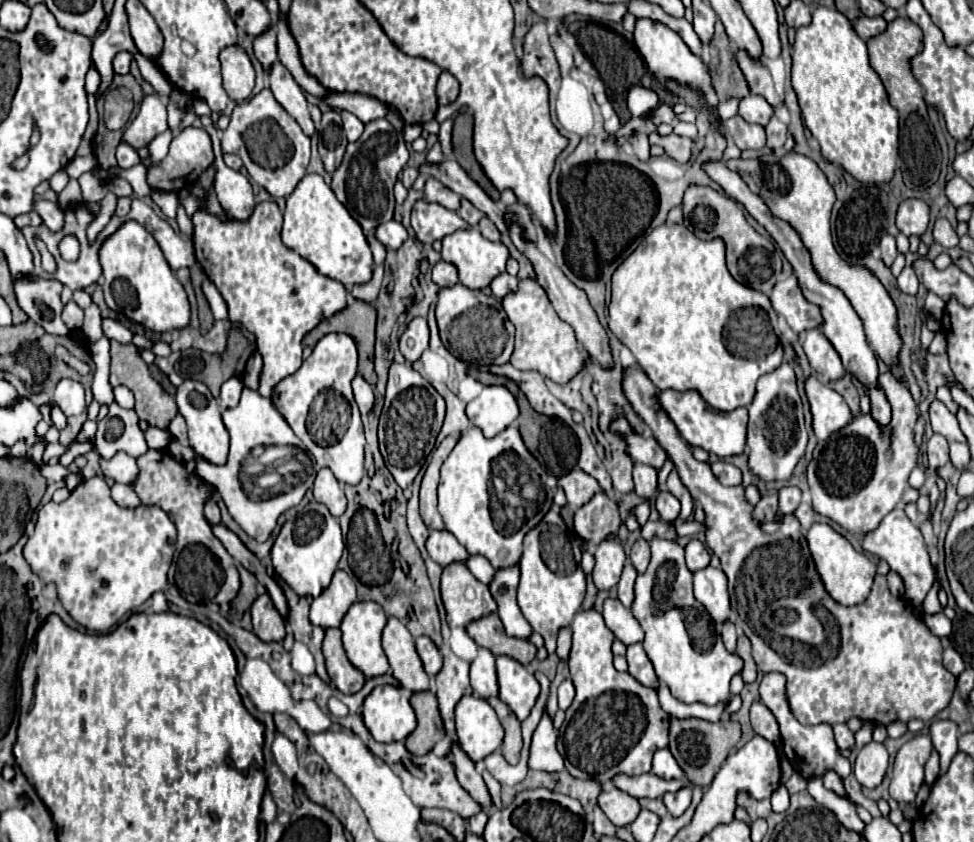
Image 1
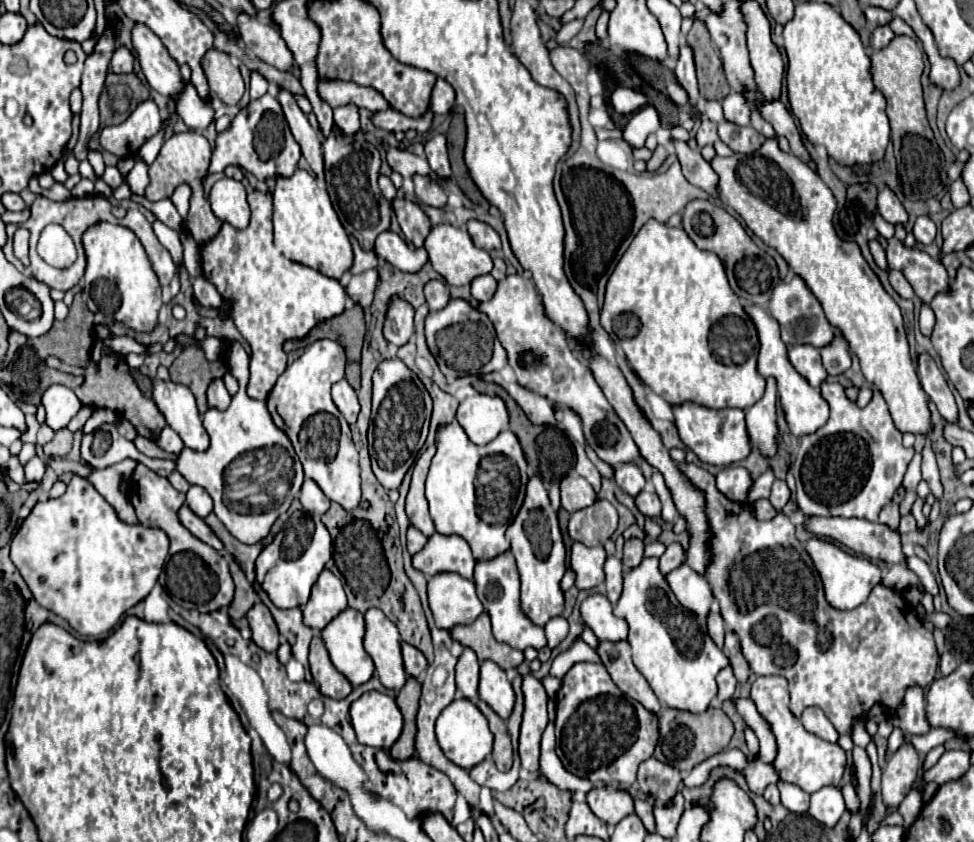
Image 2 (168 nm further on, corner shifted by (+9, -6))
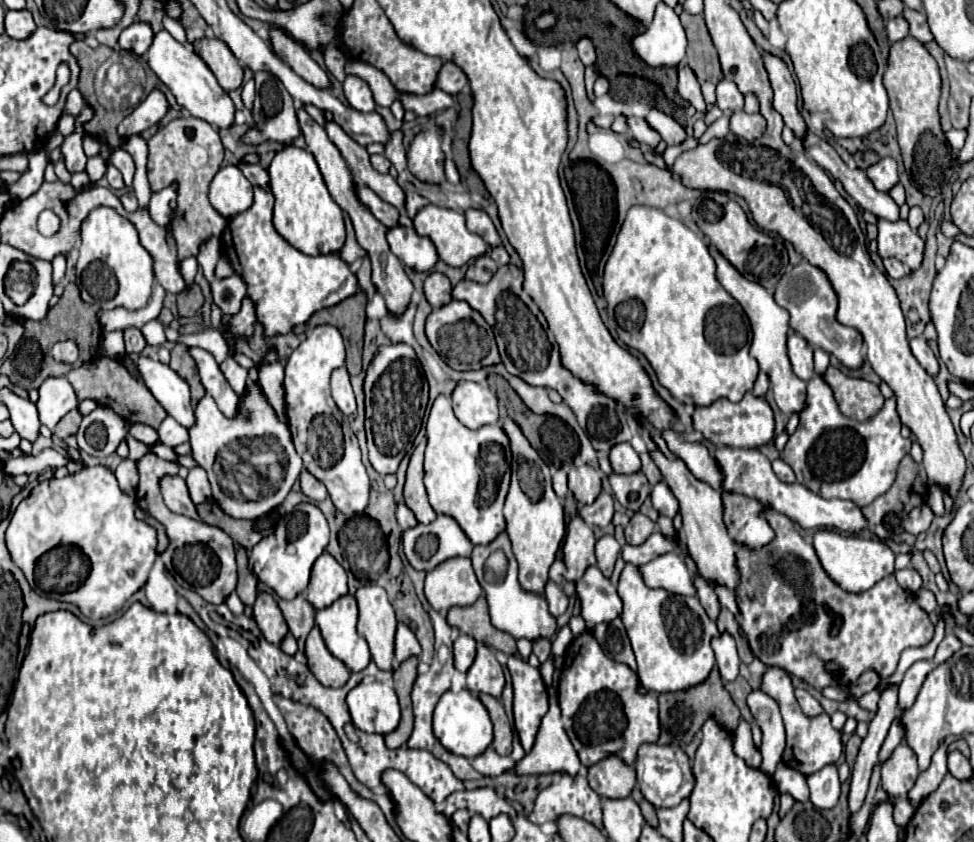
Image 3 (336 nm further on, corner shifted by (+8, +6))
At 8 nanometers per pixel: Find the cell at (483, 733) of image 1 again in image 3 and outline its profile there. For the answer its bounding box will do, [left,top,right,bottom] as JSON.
[433,688,493,758]

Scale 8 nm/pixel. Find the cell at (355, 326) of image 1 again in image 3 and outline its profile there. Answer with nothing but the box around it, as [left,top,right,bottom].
[307,290,367,374]

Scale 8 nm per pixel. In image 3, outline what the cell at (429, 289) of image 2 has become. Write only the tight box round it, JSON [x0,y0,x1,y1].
[425,272,453,308]

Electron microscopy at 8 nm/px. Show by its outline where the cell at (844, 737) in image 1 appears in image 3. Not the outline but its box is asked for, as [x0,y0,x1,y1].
[795,688,825,718]

